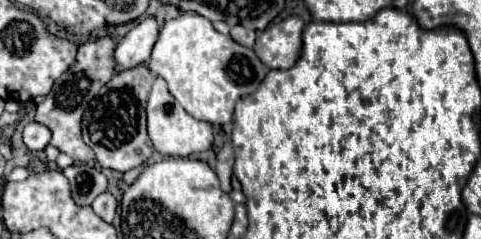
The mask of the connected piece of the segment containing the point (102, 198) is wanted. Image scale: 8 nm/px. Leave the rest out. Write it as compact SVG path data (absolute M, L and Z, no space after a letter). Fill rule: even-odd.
M102 193L94 199L92 209L96 211L96 215L100 215L100 219L104 219L106 223L114 223L114 213L116 213L116 199L110 193Z

